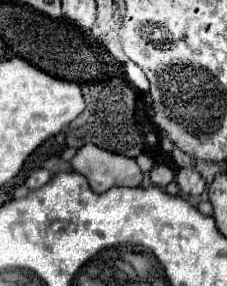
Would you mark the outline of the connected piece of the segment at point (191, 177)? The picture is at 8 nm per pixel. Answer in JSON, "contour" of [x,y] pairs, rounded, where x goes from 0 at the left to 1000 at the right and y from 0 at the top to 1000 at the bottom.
{"contour":[[[850,584],[789,591],[789,605],[780,605],[780,640],[789,640],[797,668],[806,668],[806,675],[833,675],[833,682],[885,682],[894,661],[903,661],[894,619],[885,619]]]}

